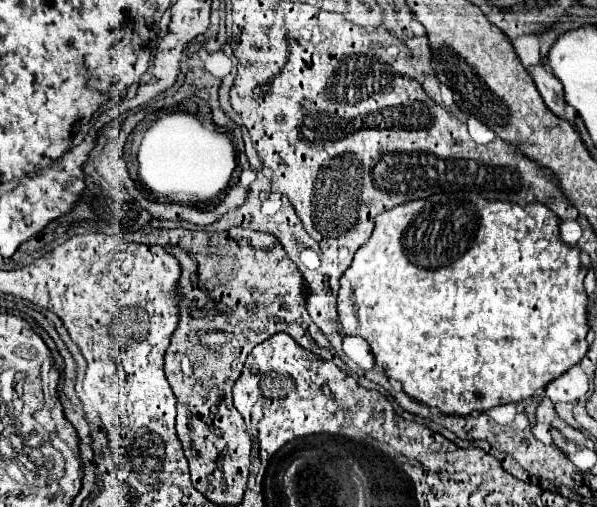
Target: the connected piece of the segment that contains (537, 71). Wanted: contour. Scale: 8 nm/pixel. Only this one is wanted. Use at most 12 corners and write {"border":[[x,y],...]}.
{"border":[[543,64],[529,66],[543,102],[563,118],[559,80]]}

